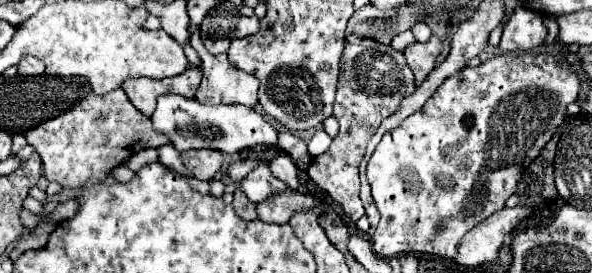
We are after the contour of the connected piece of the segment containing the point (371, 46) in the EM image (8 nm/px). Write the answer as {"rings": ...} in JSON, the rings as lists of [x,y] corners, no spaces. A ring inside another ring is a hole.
{"rings":[[[353,38],[345,42],[341,56],[341,78],[337,86],[337,100],[333,116],[339,122],[339,134],[333,138],[331,148],[313,158],[309,164],[309,178],[321,186],[335,202],[339,202],[345,214],[357,222],[365,210],[359,198],[359,164],[365,156],[365,146],[371,140],[379,124],[391,116],[401,100],[413,94],[413,72],[405,62],[405,56],[391,46],[385,46],[373,38]]]}

